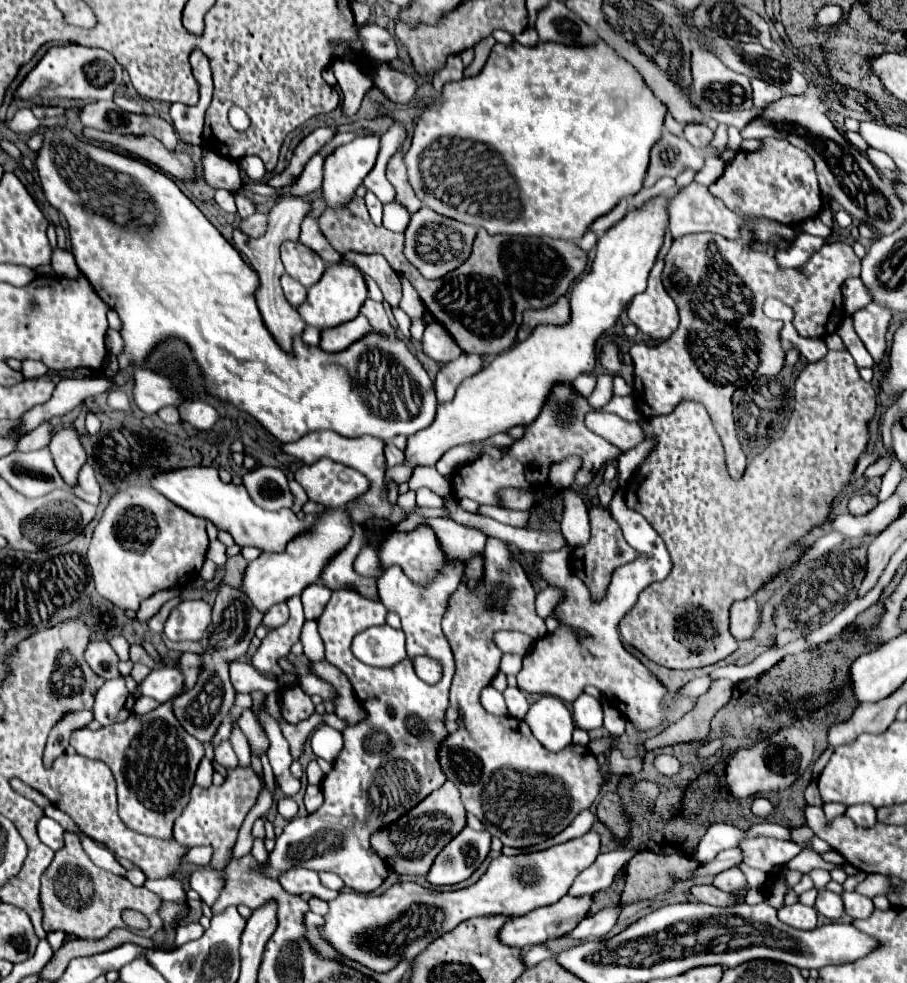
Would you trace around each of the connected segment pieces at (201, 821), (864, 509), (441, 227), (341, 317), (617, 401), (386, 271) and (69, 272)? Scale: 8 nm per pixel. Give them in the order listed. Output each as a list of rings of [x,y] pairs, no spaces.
[[[243,766],[229,770],[229,776],[223,786],[209,786],[209,788],[193,786],[189,804],[185,806],[181,816],[175,820],[173,838],[187,848],[211,846],[215,850],[213,868],[223,868],[225,860],[229,858],[229,848],[235,846],[237,832],[247,812],[253,808],[259,790],[261,790],[259,776],[253,772],[253,768],[243,768]]]
[[[863,494],[863,496],[853,496],[849,500],[849,514],[867,514],[877,506],[877,498],[871,494]]]
[[[423,206],[415,214],[411,214],[411,222],[405,230],[405,256],[407,260],[421,272],[423,278],[435,280],[443,278],[451,270],[459,268],[471,254],[471,246],[475,240],[477,228],[461,224],[457,220],[449,220],[441,214],[435,214],[431,208]]]
[[[335,264],[325,270],[323,278],[315,286],[307,290],[307,298],[297,310],[307,326],[325,330],[325,328],[335,328],[347,320],[353,320],[359,314],[359,308],[363,306],[365,300],[367,300],[367,286],[359,270],[345,264]]]
[[[615,396],[603,410],[615,412],[615,414],[623,416],[625,420],[639,420],[639,418],[641,418],[641,414],[639,414],[639,410],[637,410],[637,406],[635,406],[635,400],[633,400],[631,396],[625,396],[625,398]]]
[[[349,252],[349,254],[345,254],[345,258],[353,260],[365,274],[369,274],[377,282],[377,286],[381,288],[385,300],[391,306],[399,304],[399,300],[401,300],[401,280],[399,280],[397,272],[387,264],[387,260],[383,256],[379,256],[379,254],[365,256],[365,254]]]
[[[57,248],[57,250],[53,252],[51,266],[53,266],[55,274],[59,277],[75,279],[81,274],[75,262],[75,258],[71,256],[69,250],[59,250],[59,248]]]

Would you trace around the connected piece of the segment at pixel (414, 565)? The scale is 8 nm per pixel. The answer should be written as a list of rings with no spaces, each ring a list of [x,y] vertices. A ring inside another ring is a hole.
[[[417,528],[409,534],[397,534],[395,530],[381,544],[383,568],[399,564],[415,584],[429,584],[435,572],[443,564],[443,552],[431,528]]]

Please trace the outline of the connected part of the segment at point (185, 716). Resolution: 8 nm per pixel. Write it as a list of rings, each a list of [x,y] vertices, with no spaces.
[[[229,584],[219,586],[213,604],[213,620],[201,640],[201,644],[205,646],[205,666],[199,676],[199,682],[195,688],[173,700],[173,712],[179,724],[203,744],[215,736],[219,724],[229,716],[229,708],[235,700],[235,688],[229,682],[229,662],[247,652],[251,638],[255,636],[255,630],[263,620],[263,614],[253,604],[249,608],[249,602],[251,600],[247,600],[247,594],[243,594],[241,588],[233,588]]]

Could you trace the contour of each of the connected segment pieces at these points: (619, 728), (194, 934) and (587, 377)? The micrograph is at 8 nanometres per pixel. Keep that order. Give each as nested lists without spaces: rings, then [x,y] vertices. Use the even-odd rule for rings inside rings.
[[[603,702],[603,710],[605,710],[603,728],[605,728],[611,736],[619,738],[619,736],[623,734],[623,730],[625,730],[625,718],[623,718],[619,712],[615,712],[615,708],[613,708],[611,704],[607,704],[607,702]]]
[[[179,924],[173,944],[175,944],[175,948],[179,948],[179,946],[191,942],[191,940],[197,940],[201,934],[203,934],[203,926],[201,924]]]
[[[583,374],[583,376],[577,376],[575,382],[573,382],[573,386],[577,388],[577,392],[579,392],[581,396],[589,396],[589,394],[593,392],[595,384],[597,384],[597,376],[595,376],[595,374]]]

